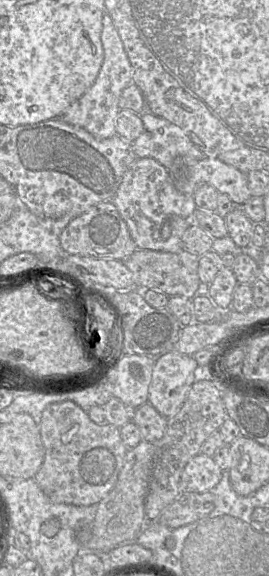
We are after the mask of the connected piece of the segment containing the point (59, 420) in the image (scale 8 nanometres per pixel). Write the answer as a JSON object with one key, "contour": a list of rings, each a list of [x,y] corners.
{"contour":[[[62,401],[46,407],[39,428],[44,460],[33,479],[53,502],[97,505],[114,488],[129,450],[122,441],[119,427],[98,425],[76,403]]]}

